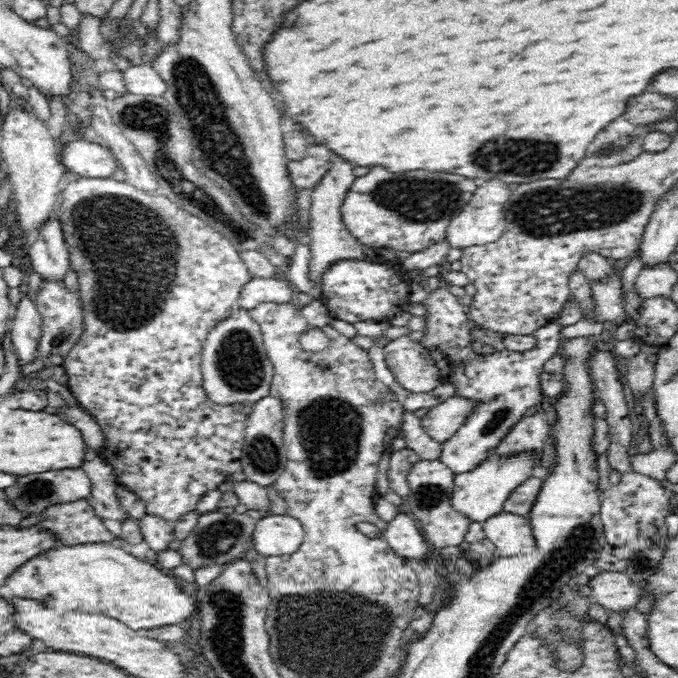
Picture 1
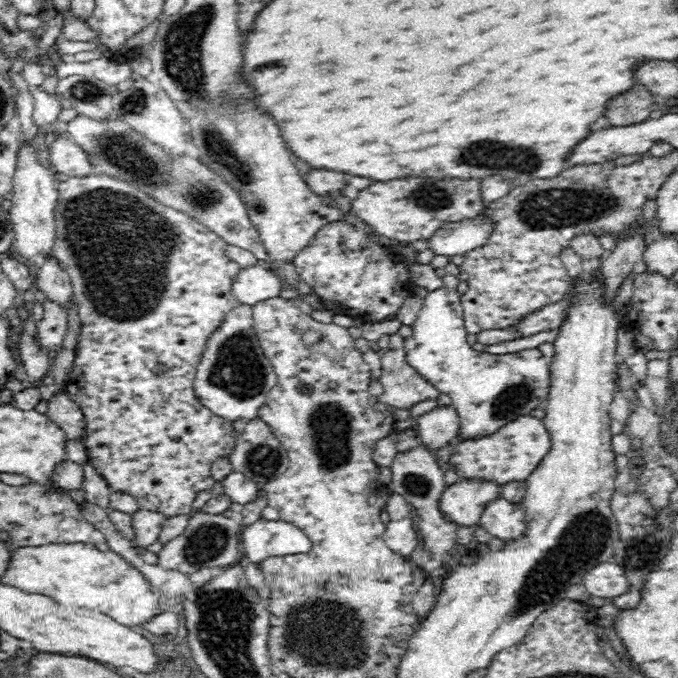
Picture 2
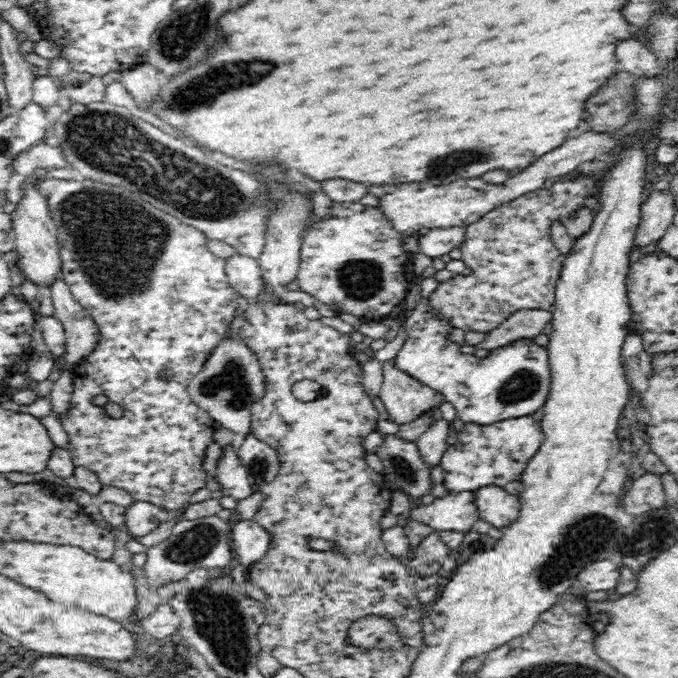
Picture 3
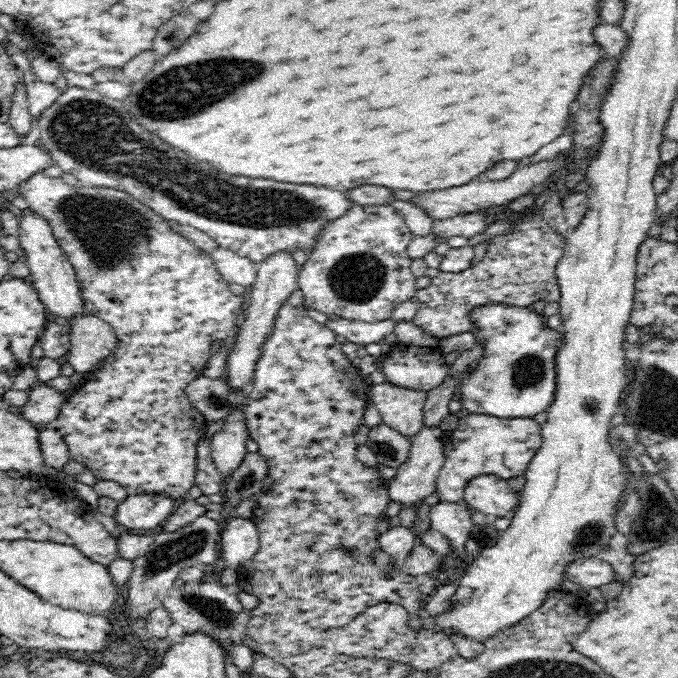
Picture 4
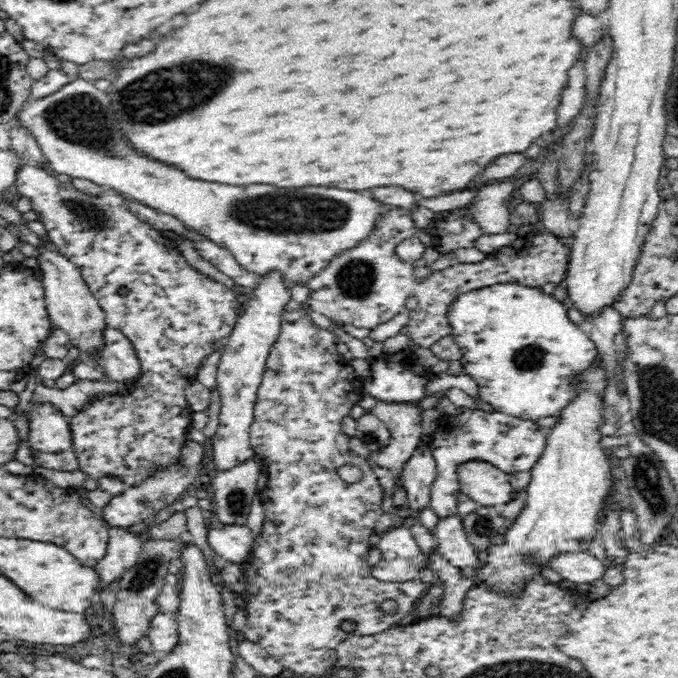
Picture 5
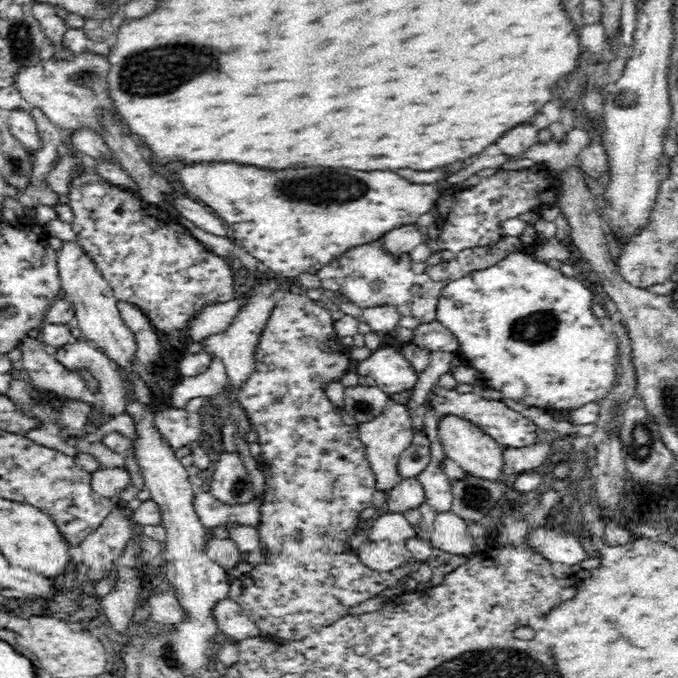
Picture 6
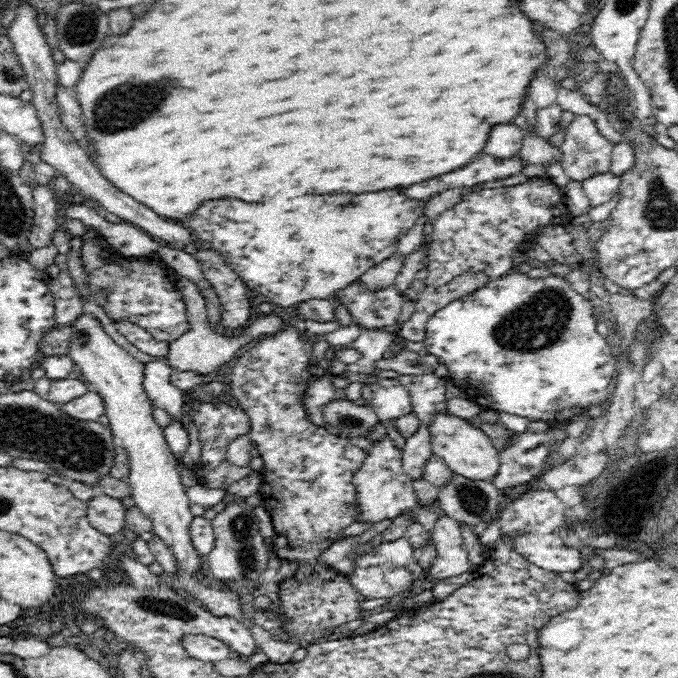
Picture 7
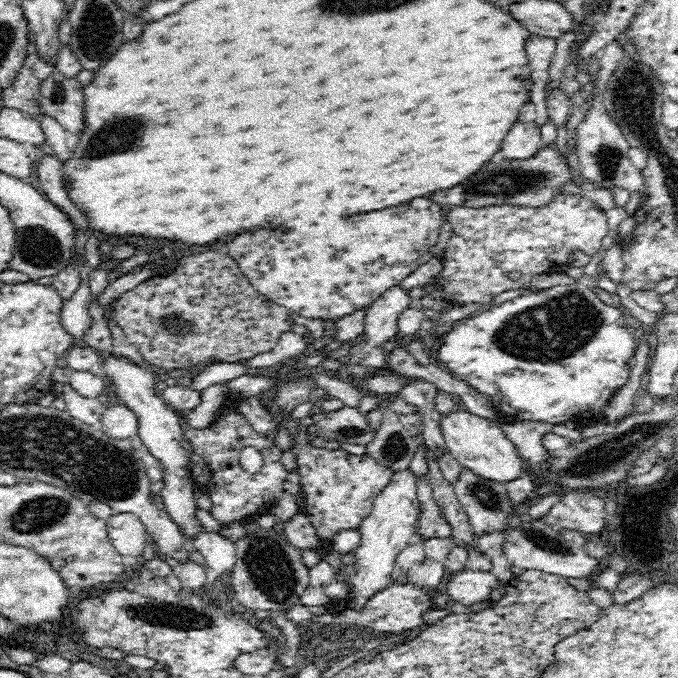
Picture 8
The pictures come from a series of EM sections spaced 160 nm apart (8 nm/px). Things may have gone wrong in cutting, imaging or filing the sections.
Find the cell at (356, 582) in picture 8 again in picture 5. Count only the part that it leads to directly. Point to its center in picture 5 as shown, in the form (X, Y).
(404, 420)

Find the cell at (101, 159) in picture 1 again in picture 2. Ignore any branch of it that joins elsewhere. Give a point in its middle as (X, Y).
(66, 157)

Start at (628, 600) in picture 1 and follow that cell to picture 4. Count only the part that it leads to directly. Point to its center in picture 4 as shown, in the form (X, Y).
(590, 573)

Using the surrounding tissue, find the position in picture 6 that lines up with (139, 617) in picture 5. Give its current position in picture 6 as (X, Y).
(132, 586)

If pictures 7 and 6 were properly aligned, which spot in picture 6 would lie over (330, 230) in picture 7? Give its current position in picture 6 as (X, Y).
(338, 207)

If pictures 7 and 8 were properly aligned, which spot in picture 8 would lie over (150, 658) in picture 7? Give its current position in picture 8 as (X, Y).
(177, 677)

